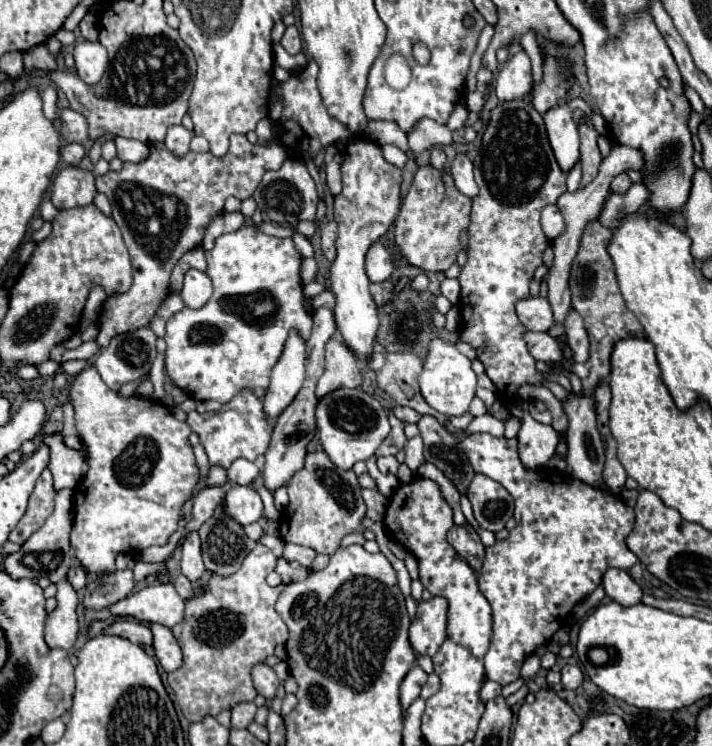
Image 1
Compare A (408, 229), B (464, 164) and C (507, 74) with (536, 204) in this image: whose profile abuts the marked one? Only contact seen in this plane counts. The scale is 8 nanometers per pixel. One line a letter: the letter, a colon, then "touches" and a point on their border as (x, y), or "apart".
A: touches (469, 214)
B: touches (474, 178)
C: touches (511, 100)

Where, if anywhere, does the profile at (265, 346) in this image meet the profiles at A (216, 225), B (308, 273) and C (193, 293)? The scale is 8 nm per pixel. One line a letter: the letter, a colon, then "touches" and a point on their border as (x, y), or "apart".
A: touches (219, 236)
B: touches (300, 272)
C: touches (209, 298)

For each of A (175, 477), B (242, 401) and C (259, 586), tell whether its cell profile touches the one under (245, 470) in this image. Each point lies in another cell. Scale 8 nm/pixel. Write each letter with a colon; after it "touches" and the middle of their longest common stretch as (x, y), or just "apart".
A: apart
B: touches (240, 457)
C: apart

